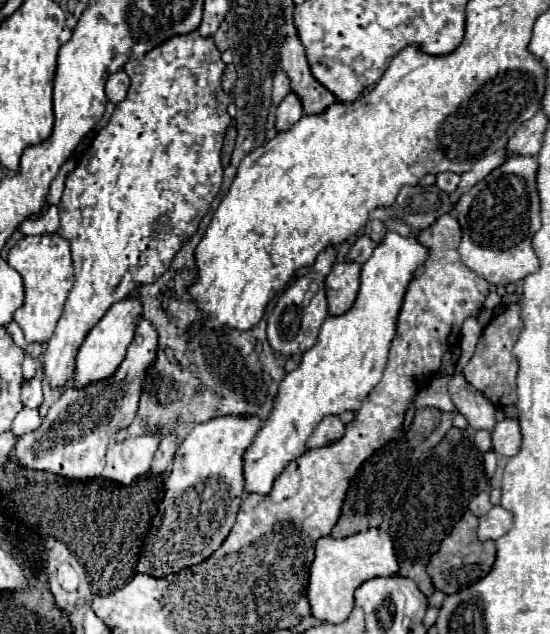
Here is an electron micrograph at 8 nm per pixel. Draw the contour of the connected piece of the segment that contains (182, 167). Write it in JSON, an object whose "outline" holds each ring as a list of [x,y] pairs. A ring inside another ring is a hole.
{"outline":[[[198,30],[194,34],[184,34],[182,38],[170,38],[170,42],[164,42],[162,46],[156,46],[154,50],[150,50],[144,58],[136,58],[136,60],[130,60],[126,66],[124,66],[124,72],[130,76],[132,80],[132,86],[128,90],[128,96],[124,102],[118,102],[116,104],[116,110],[110,118],[110,122],[96,134],[94,142],[92,142],[92,148],[90,152],[84,154],[80,166],[76,166],[76,170],[66,178],[66,188],[64,188],[64,194],[62,194],[62,200],[58,204],[60,208],[60,228],[58,228],[58,234],[62,234],[70,246],[72,246],[72,262],[74,262],[74,286],[72,290],[68,292],[68,298],[66,298],[66,304],[64,304],[64,312],[62,312],[62,318],[58,320],[56,324],[56,330],[52,334],[52,338],[46,342],[44,346],[44,374],[46,374],[46,380],[50,384],[50,388],[60,388],[64,386],[68,380],[72,380],[74,376],[74,366],[76,366],[76,352],[80,348],[80,344],[84,342],[86,334],[94,328],[94,324],[106,314],[106,310],[126,298],[132,290],[136,290],[138,286],[142,284],[150,284],[154,282],[154,278],[162,276],[174,254],[182,248],[182,244],[196,232],[202,216],[208,212],[214,196],[218,194],[220,190],[220,184],[222,184],[222,162],[220,162],[220,150],[222,150],[222,140],[224,140],[224,132],[226,128],[230,126],[230,116],[226,112],[226,106],[232,102],[232,96],[226,94],[222,88],[220,88],[220,78],[224,74],[224,68],[226,64],[220,60],[220,50],[214,46],[214,42],[210,42],[208,38],[202,38],[198,34]]]}

